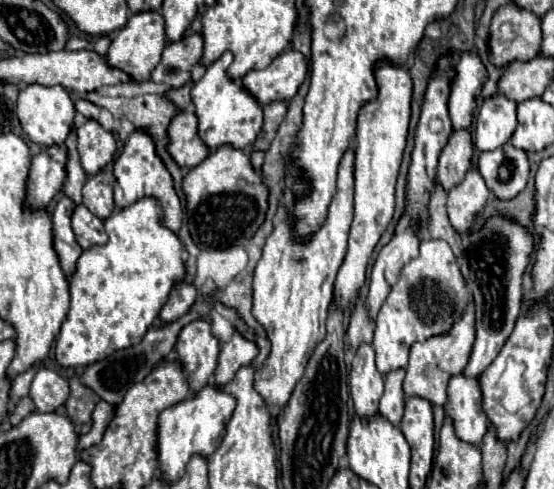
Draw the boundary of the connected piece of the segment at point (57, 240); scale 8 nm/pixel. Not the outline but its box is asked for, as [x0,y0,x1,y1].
[53,198,81,276]

